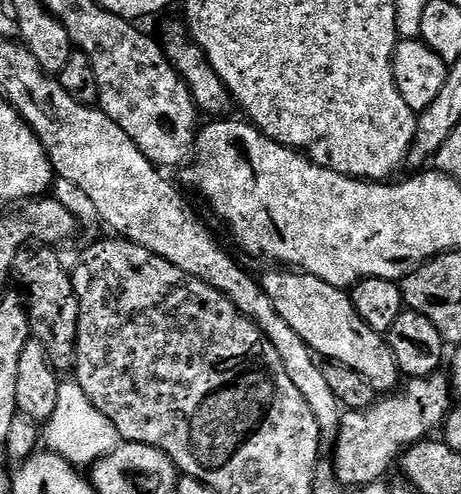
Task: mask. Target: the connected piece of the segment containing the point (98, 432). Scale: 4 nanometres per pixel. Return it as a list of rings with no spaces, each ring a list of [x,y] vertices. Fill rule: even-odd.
[[[74,381],[61,382],[58,393],[58,405],[54,408],[54,417],[50,417],[42,431],[42,439],[47,450],[60,455],[73,465],[91,465],[106,457],[121,442],[120,434],[114,425],[82,393],[82,389]]]

